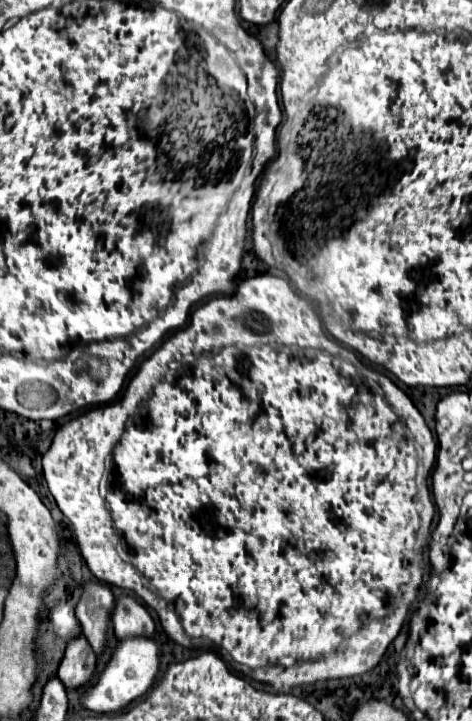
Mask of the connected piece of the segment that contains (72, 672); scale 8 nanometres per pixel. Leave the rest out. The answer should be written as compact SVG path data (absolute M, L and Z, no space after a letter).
M81 635L67 645L65 657L57 671L57 677L61 679L61 683L67 689L79 689L91 681L93 671L95 671L95 661L97 661L97 657L95 657L93 649L89 647L87 639Z

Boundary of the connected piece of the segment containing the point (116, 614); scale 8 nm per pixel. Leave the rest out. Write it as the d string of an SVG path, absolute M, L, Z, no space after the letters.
M123 595L113 611L113 627L117 639L131 637L153 637L155 621L147 609L131 595Z

